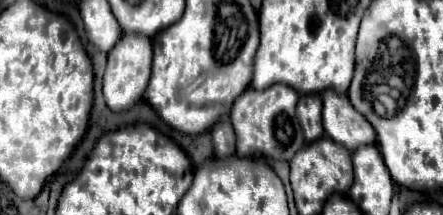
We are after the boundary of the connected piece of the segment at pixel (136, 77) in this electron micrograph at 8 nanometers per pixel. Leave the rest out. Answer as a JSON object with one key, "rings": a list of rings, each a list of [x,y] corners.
{"rings":[[[121,36],[117,48],[109,52],[107,70],[103,76],[103,96],[111,112],[129,110],[143,98],[143,92],[149,84],[151,76],[151,62],[153,62],[153,46],[147,36]]]}

